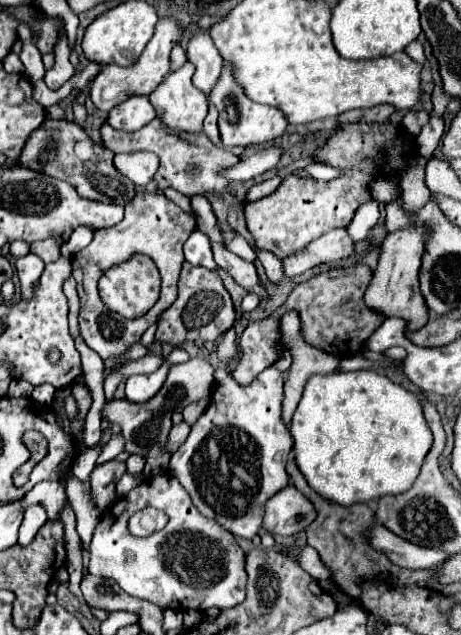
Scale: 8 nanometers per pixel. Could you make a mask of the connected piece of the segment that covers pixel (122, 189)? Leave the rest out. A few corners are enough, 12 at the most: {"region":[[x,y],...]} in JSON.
{"region":[[45,118],[17,164],[83,198],[127,202],[135,184],[77,122]]}

